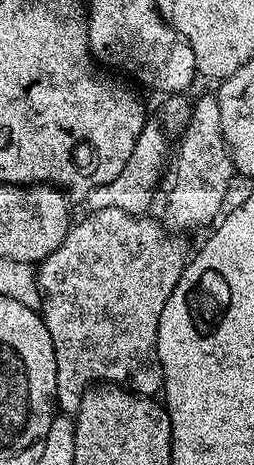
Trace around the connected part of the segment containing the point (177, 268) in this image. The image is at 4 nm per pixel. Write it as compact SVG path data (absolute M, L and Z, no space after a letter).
M99 209L98 211L89 211L86 216L86 219L81 219L78 223L76 220L70 226L63 245L59 245L59 249L55 249L55 253L51 253L48 259L41 260L36 268L36 279L40 290L43 292L43 318L51 333L51 345L55 349L55 385L57 386L55 403L60 410L62 407L65 410L62 412L69 417L76 416L85 391L94 385L116 385L126 391L133 392L134 395L146 397L156 396L164 388L163 369L157 352L159 317L163 313L163 305L167 305L167 297L171 297L171 293L175 289L179 277L185 271L186 262L191 255L191 251L188 251L177 240L180 238L174 237L158 220L157 224L155 220L149 219L150 217L123 213L123 209Z

